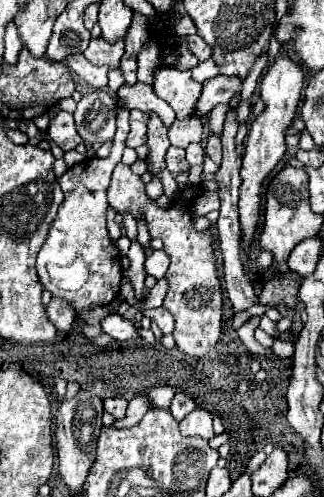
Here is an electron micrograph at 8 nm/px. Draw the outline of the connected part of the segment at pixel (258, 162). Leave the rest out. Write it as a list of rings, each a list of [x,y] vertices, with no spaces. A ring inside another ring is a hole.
[[[282,52],[274,58],[274,62],[266,68],[266,72],[260,80],[260,86],[258,86],[260,98],[264,100],[266,106],[264,106],[262,114],[250,124],[250,130],[246,136],[246,148],[244,148],[244,156],[242,156],[242,170],[240,170],[242,186],[240,186],[238,210],[240,210],[240,226],[242,226],[246,250],[250,248],[250,240],[256,232],[258,218],[260,218],[260,188],[286,152],[284,130],[292,124],[292,118],[294,118],[298,102],[300,102],[302,86],[304,86],[304,72],[286,52]]]

